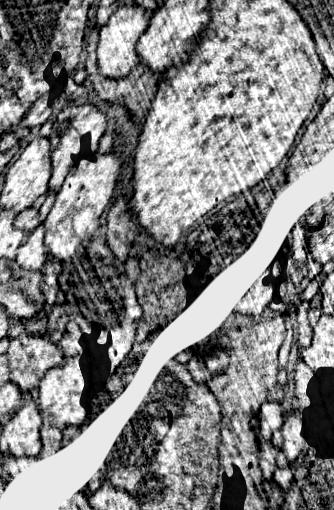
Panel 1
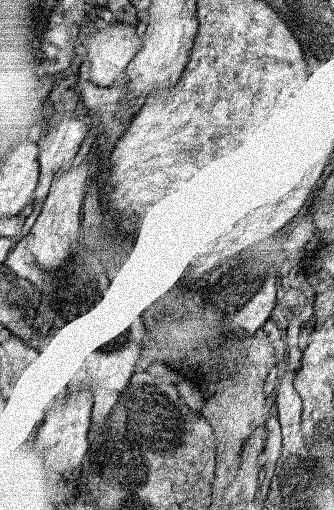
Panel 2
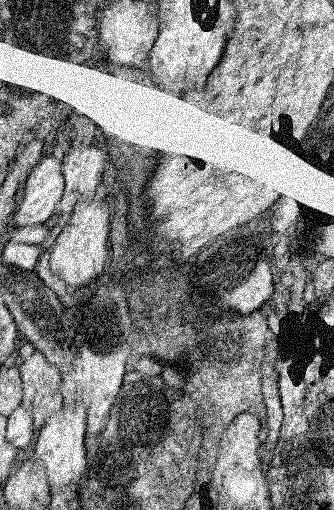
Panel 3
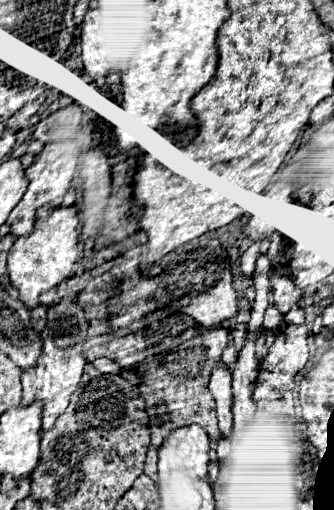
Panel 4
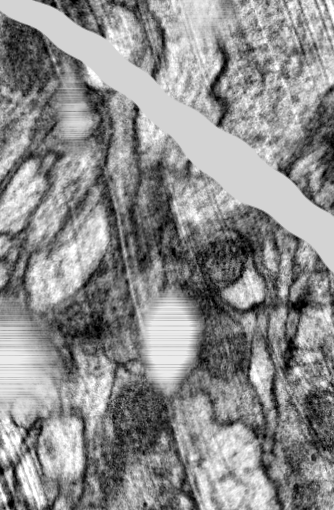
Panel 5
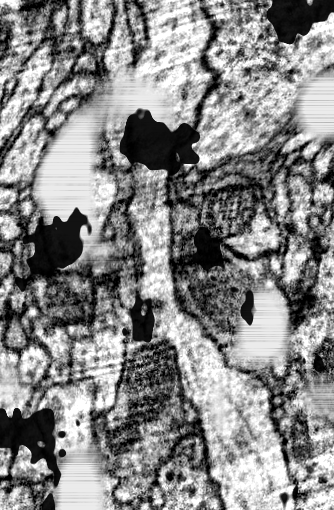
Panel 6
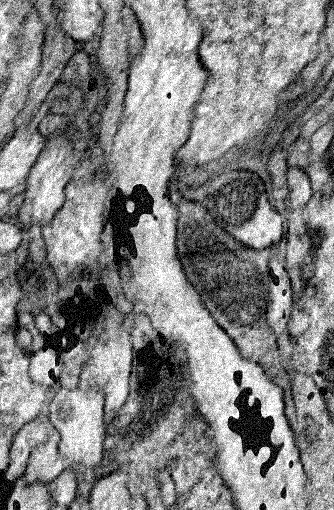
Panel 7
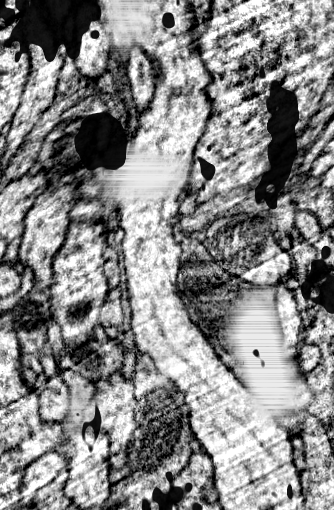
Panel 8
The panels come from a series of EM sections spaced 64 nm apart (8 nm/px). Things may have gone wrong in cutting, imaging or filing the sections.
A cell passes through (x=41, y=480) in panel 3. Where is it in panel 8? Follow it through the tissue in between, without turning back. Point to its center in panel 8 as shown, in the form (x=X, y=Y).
(x=50, y=503)

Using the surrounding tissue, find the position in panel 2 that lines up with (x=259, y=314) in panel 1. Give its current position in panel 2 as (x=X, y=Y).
(x=252, y=336)

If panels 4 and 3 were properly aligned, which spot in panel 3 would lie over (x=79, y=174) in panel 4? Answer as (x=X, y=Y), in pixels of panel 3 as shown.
(x=101, y=180)

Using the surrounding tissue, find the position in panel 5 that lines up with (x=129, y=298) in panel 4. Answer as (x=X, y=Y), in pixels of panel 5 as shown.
(x=168, y=285)

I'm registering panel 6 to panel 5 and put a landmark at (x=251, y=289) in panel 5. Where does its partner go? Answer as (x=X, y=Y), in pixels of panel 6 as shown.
(x=262, y=238)

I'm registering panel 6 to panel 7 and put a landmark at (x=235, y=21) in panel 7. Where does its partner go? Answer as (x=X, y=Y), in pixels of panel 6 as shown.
(x=247, y=24)

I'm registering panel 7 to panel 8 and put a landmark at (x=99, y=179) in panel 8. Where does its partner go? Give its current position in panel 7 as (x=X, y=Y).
(x=87, y=147)

